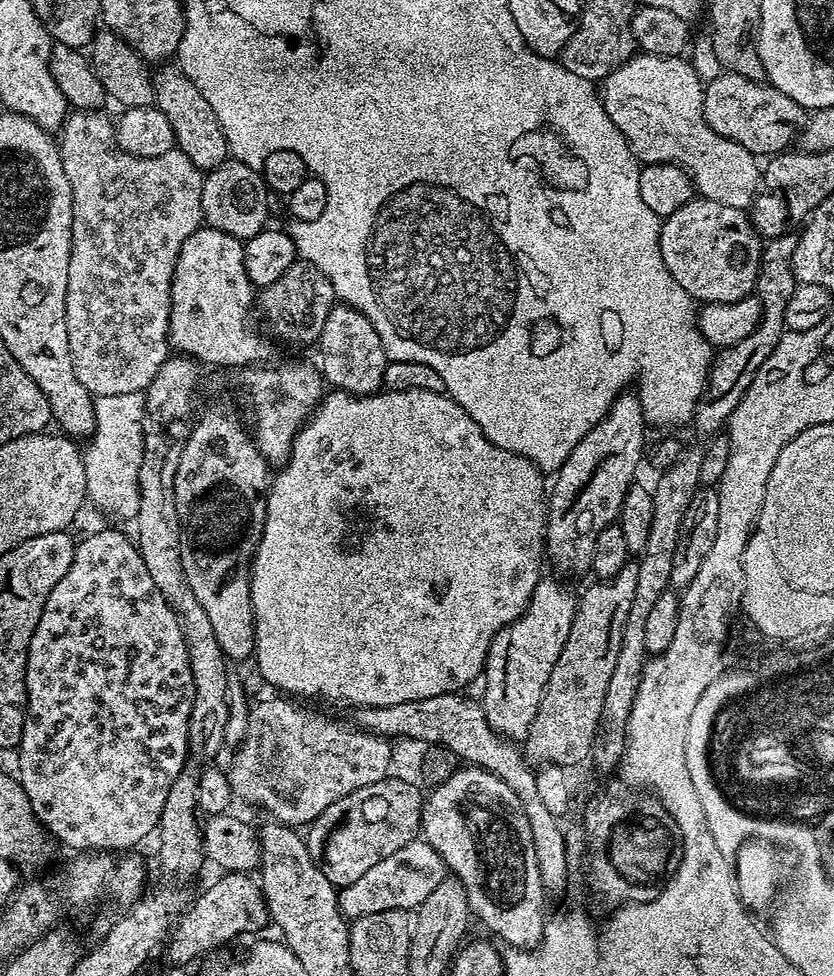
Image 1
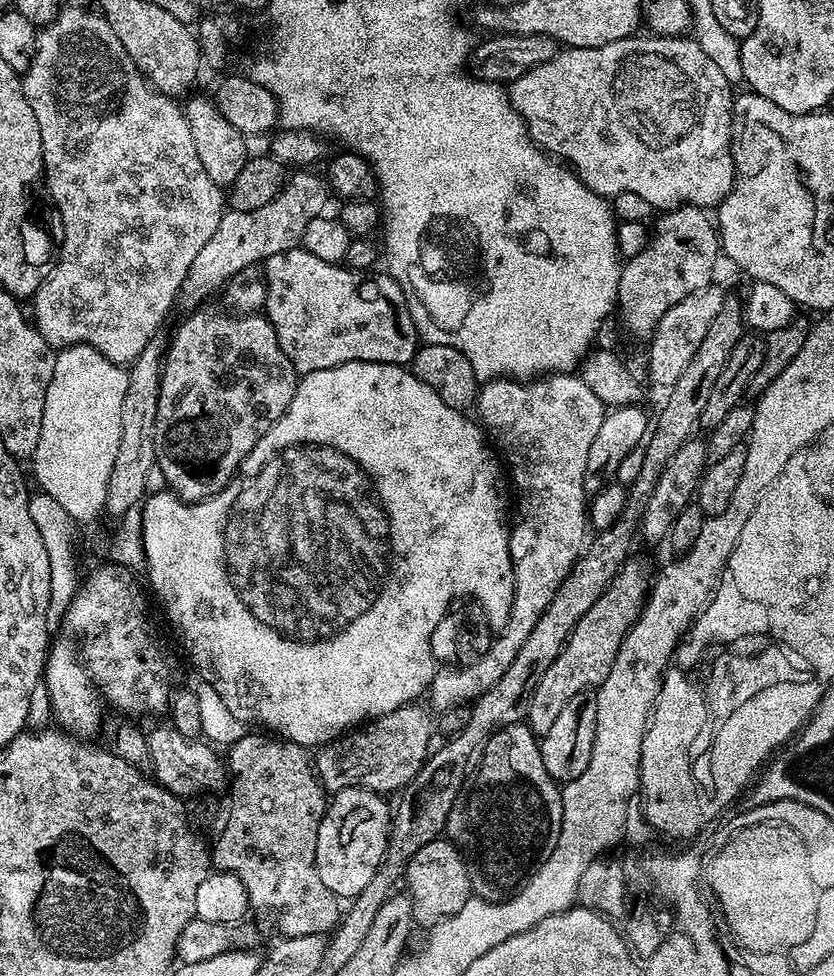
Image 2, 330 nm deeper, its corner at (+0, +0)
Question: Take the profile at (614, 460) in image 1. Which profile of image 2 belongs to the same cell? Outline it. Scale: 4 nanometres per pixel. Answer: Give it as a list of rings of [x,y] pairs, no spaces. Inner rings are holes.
[[[681,204],[678,208],[667,209],[657,215],[654,220],[657,232],[645,248],[638,254],[627,257],[620,269],[620,281],[616,291],[618,301],[618,316],[624,319],[624,324],[636,336],[651,337],[652,331],[662,322],[662,314],[670,310],[670,306],[678,306],[686,294],[694,294],[694,290],[702,290],[707,284],[713,283],[716,272],[716,255],[721,255],[720,237],[715,223],[708,221],[709,213],[703,208],[692,204]]]

